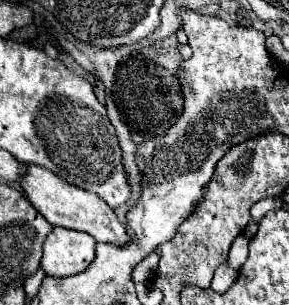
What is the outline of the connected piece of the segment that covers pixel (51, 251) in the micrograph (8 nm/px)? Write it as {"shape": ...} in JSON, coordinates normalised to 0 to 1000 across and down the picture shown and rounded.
{"shape":[[[187,744],[145,810],[138,875],[173,908],[242,908],[325,849],[332,790],[298,764]]]}

